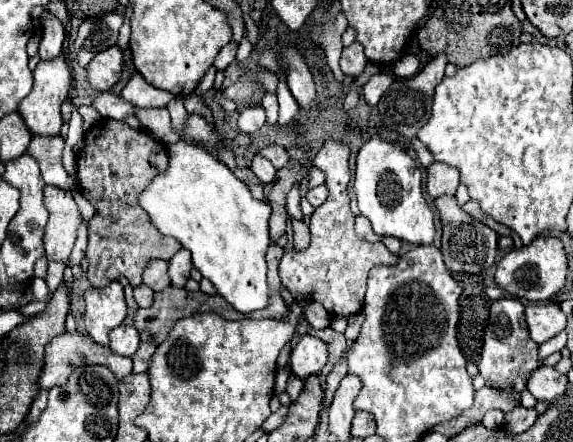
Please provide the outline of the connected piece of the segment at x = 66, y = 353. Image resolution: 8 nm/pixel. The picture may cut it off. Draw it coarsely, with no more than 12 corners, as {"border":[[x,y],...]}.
{"border":[[63,333],[45,347],[37,391],[63,385],[75,367],[105,365],[117,381],[131,359],[85,335]]}

